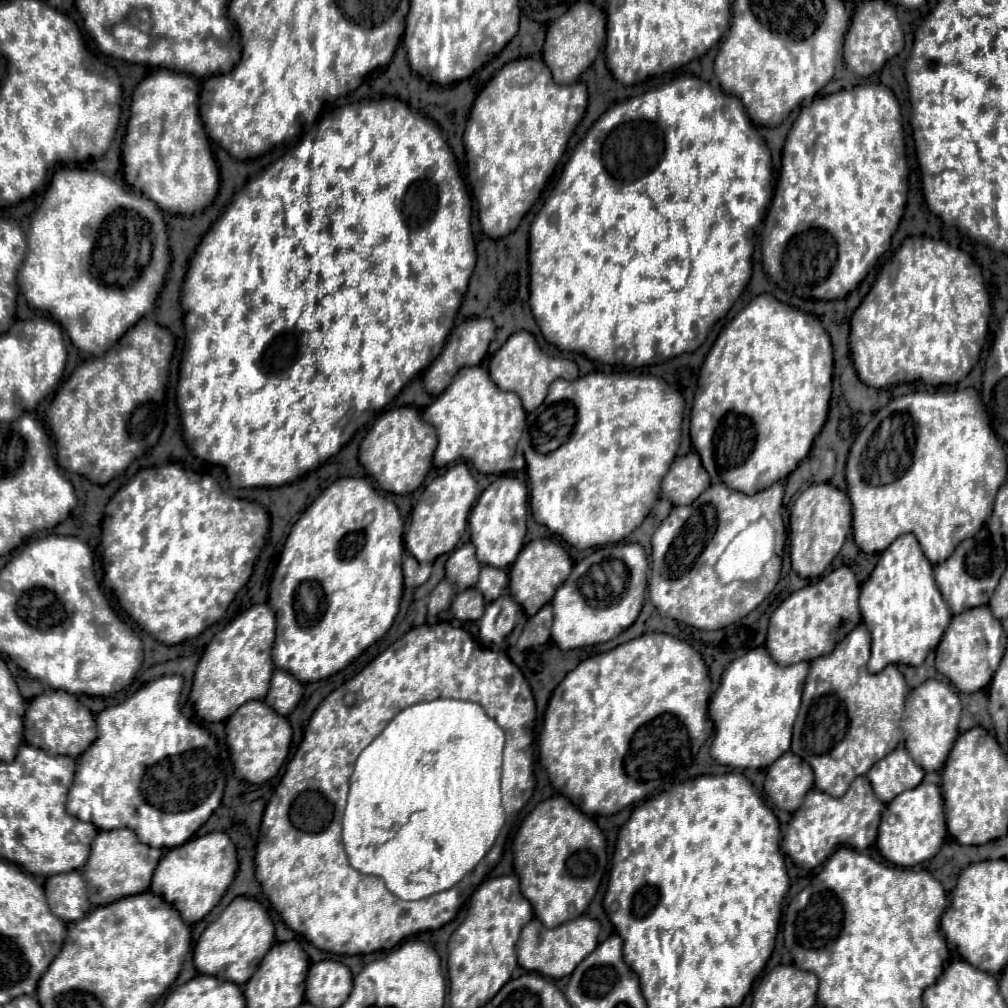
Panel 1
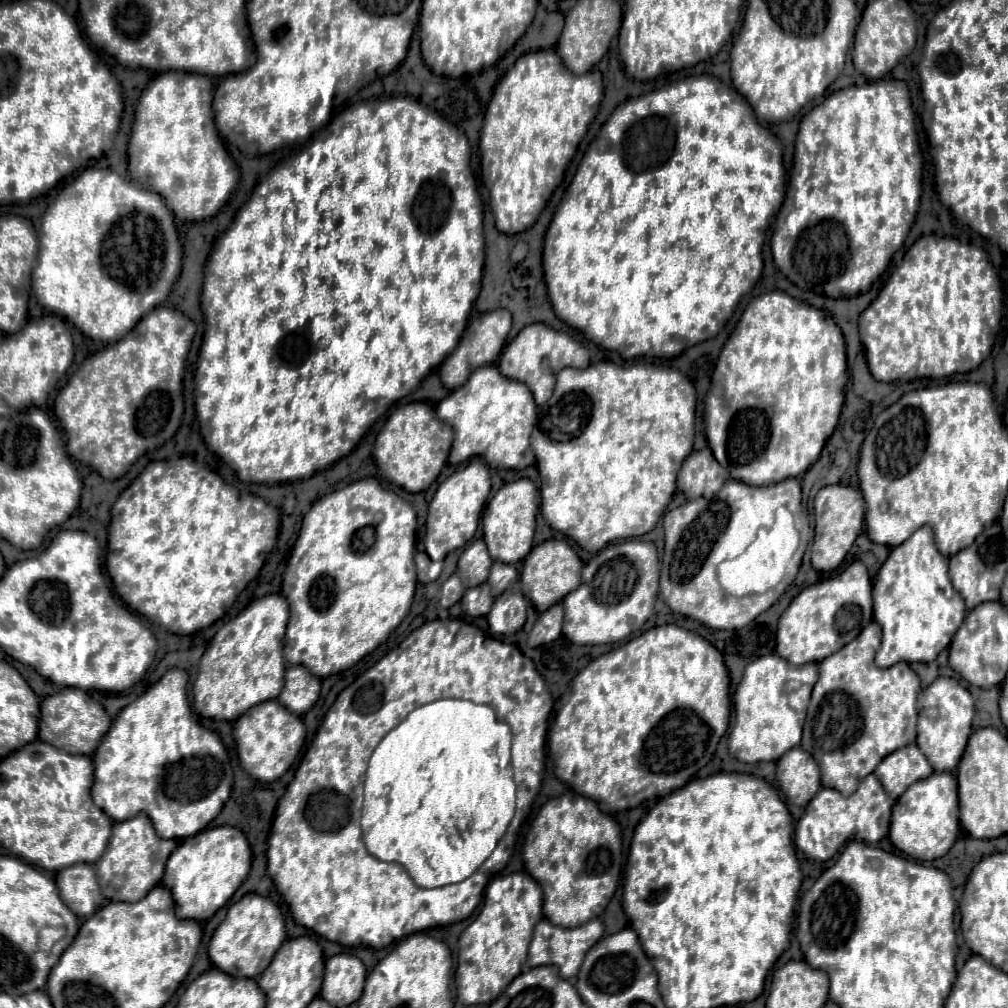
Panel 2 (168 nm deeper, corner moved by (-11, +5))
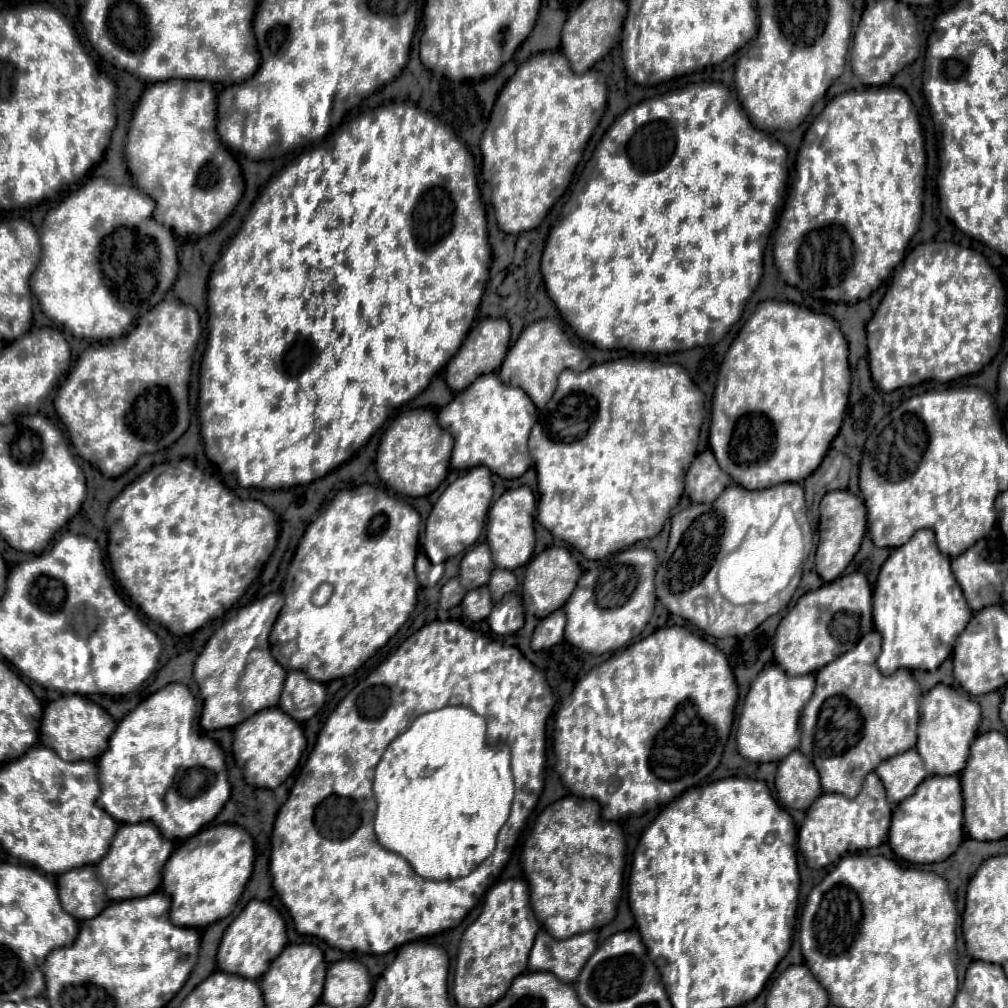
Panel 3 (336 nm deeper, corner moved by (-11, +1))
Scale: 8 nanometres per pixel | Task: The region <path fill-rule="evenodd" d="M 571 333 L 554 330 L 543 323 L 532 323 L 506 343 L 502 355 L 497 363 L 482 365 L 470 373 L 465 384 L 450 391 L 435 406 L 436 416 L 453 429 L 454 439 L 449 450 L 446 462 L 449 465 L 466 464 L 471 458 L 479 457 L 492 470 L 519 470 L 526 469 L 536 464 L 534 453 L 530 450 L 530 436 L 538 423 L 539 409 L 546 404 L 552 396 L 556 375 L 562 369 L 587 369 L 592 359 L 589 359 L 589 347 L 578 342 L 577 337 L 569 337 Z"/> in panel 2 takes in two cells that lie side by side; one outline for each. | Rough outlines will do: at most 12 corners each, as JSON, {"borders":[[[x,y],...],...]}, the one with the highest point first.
{"borders":[[[532,323],[506,343],[497,366],[525,383],[536,406],[562,369],[587,369],[589,347]],[[482,365],[435,406],[446,462],[536,464],[539,409],[525,383]]]}

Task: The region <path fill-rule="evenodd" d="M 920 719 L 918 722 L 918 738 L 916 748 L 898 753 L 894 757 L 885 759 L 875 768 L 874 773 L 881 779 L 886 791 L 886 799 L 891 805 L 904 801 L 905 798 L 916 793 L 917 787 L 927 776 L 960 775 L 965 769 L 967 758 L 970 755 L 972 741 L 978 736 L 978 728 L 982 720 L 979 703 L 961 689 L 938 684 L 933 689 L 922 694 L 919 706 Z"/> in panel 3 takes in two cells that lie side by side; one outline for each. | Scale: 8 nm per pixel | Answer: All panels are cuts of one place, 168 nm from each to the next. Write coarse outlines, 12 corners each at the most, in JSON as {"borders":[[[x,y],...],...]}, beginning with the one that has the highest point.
{"borders":[[[938,684],[922,694],[916,750],[928,776],[960,775],[979,703]],[[916,748],[874,773],[891,805],[916,793],[928,770]]]}

